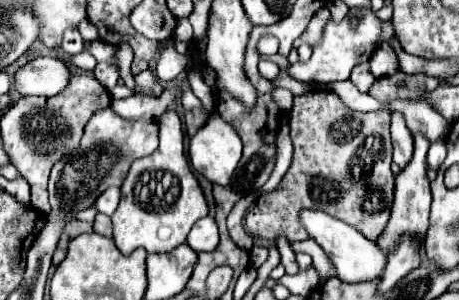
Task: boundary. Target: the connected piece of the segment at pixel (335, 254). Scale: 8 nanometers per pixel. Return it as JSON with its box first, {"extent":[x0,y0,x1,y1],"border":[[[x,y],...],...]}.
{"extent":[299,210,387,282],"border":[[[301,210],[299,220],[301,220],[301,226],[307,230],[309,238],[313,238],[323,248],[323,252],[331,260],[335,274],[341,282],[365,282],[365,280],[371,280],[371,278],[377,278],[383,274],[387,256],[379,250],[379,246],[375,242],[367,240],[353,226],[341,222],[335,216],[319,212],[319,210]]]}

